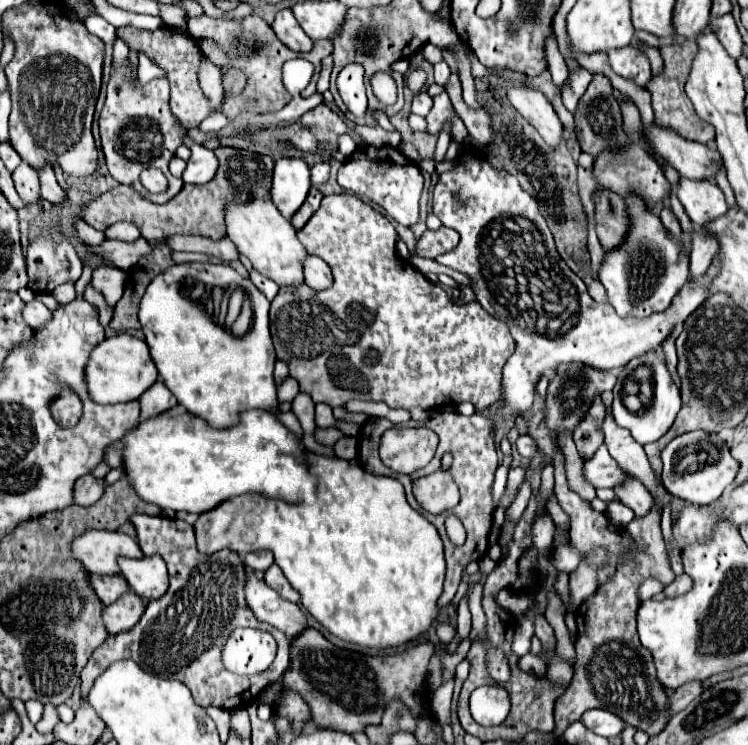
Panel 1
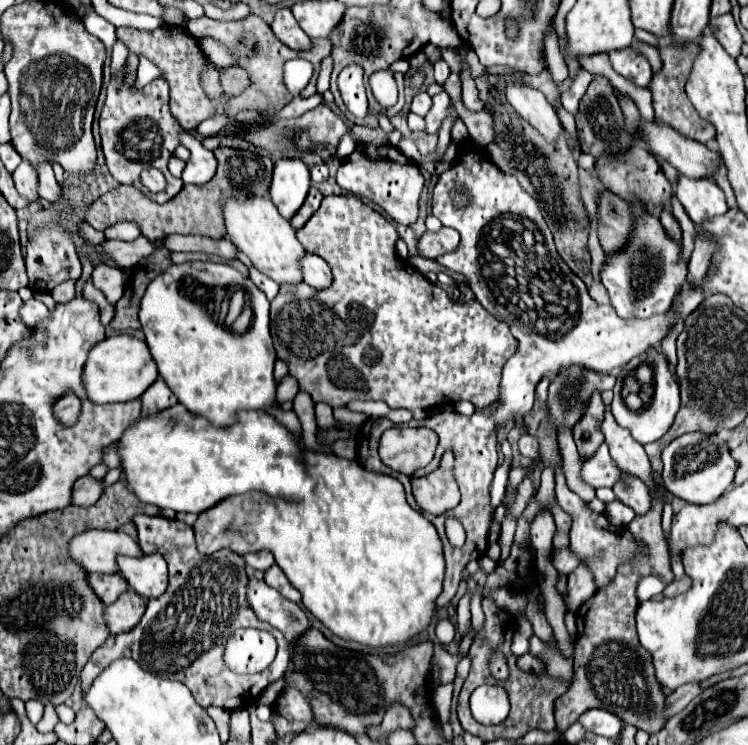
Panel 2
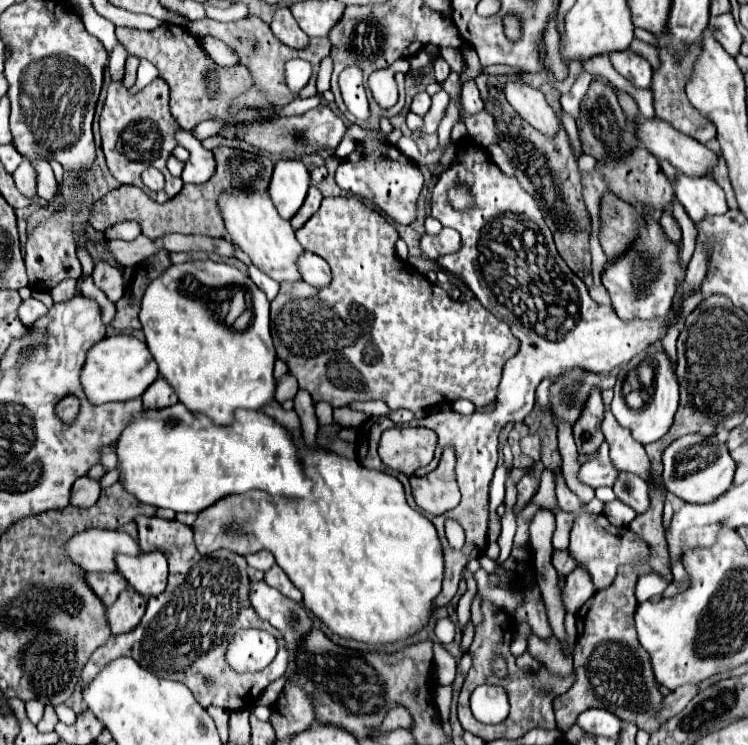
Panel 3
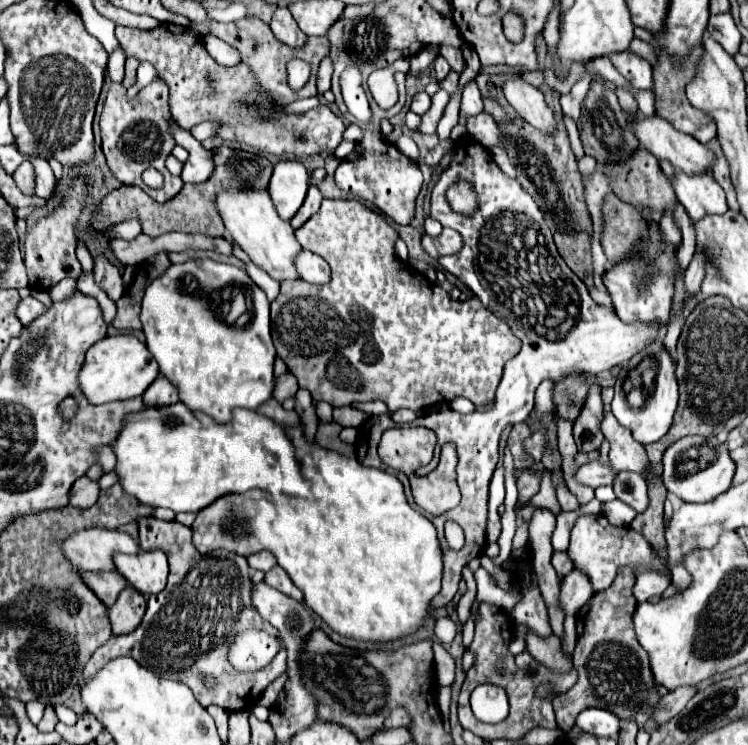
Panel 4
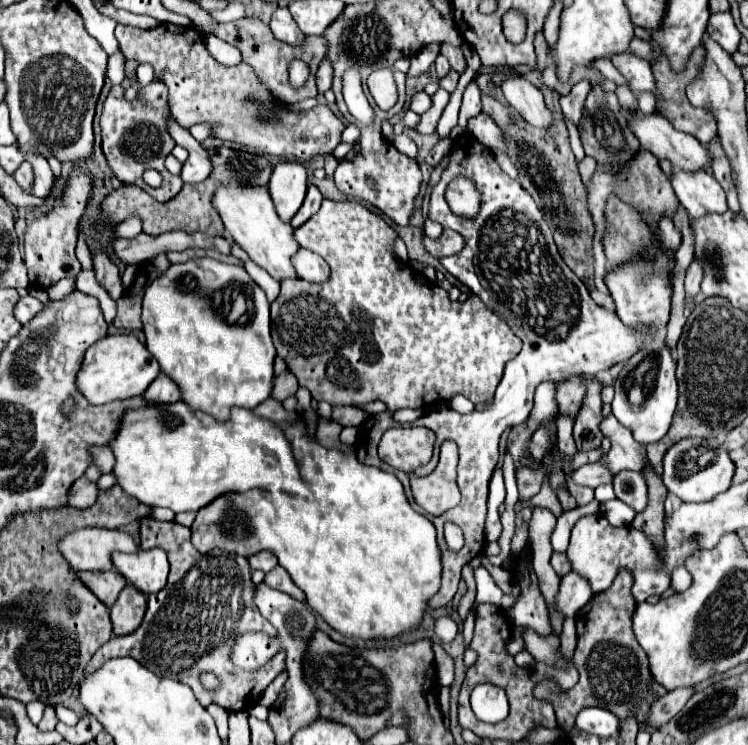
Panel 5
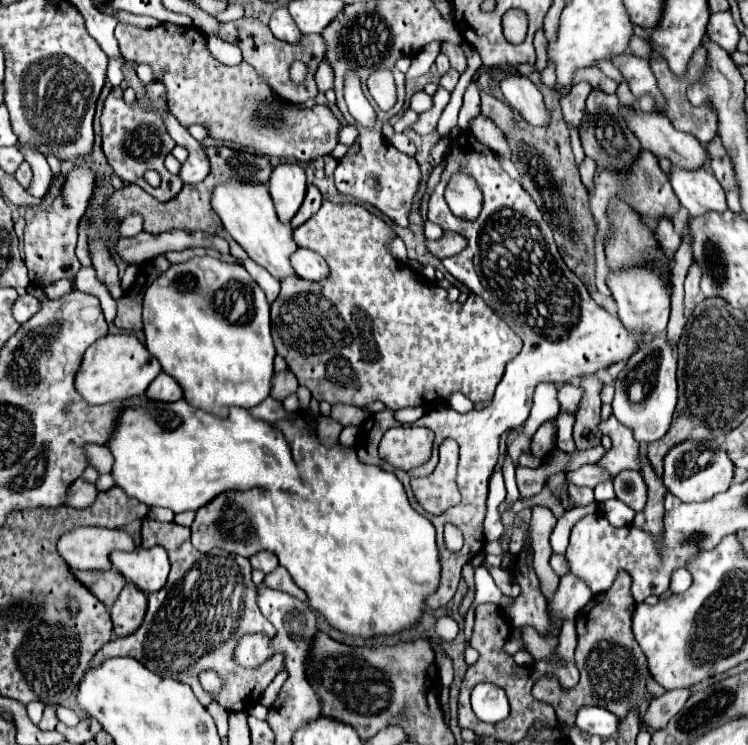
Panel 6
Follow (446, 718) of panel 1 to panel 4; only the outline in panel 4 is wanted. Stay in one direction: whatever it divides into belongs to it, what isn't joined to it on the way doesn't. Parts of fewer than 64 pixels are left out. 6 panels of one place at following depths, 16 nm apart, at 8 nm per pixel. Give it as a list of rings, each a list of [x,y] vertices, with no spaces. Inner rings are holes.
[[[440,686],[436,690],[436,698],[434,700],[436,700],[436,706],[440,710],[442,720],[448,720],[448,712],[450,712],[450,692],[452,692],[450,686]]]

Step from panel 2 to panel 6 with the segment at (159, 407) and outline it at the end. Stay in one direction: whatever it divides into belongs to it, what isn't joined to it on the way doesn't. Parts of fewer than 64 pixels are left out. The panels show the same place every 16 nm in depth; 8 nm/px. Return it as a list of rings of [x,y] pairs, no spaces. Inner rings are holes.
[[[160,372],[156,380],[148,386],[146,398],[154,402],[176,402],[182,398],[182,392],[180,392],[180,386],[168,374]]]

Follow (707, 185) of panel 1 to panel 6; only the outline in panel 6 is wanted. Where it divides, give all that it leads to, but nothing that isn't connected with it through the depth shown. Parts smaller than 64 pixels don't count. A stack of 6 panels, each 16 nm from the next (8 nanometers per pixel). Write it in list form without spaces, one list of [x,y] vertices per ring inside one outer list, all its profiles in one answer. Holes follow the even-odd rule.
[[[672,168],[670,182],[680,204],[690,212],[690,218],[702,216],[706,212],[728,210],[724,190],[712,176],[710,168],[700,168],[696,172]]]

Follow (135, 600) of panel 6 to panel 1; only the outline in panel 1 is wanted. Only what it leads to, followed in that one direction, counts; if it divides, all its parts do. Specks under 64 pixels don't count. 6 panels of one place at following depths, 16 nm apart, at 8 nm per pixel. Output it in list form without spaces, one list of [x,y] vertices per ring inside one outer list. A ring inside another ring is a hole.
[[[134,592],[120,596],[114,604],[104,608],[104,626],[108,634],[120,634],[130,630],[142,616],[146,604]]]

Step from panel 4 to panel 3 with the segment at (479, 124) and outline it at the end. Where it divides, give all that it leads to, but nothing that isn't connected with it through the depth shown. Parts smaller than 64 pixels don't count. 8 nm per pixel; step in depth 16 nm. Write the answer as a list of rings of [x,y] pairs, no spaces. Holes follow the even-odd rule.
[[[458,102],[458,112],[460,112],[460,118],[464,120],[466,128],[468,128],[468,134],[472,140],[476,140],[476,144],[488,148],[492,144],[498,144],[498,130],[494,126],[494,118],[488,116],[488,112],[478,112],[478,114],[468,114],[464,112],[462,104]]]

